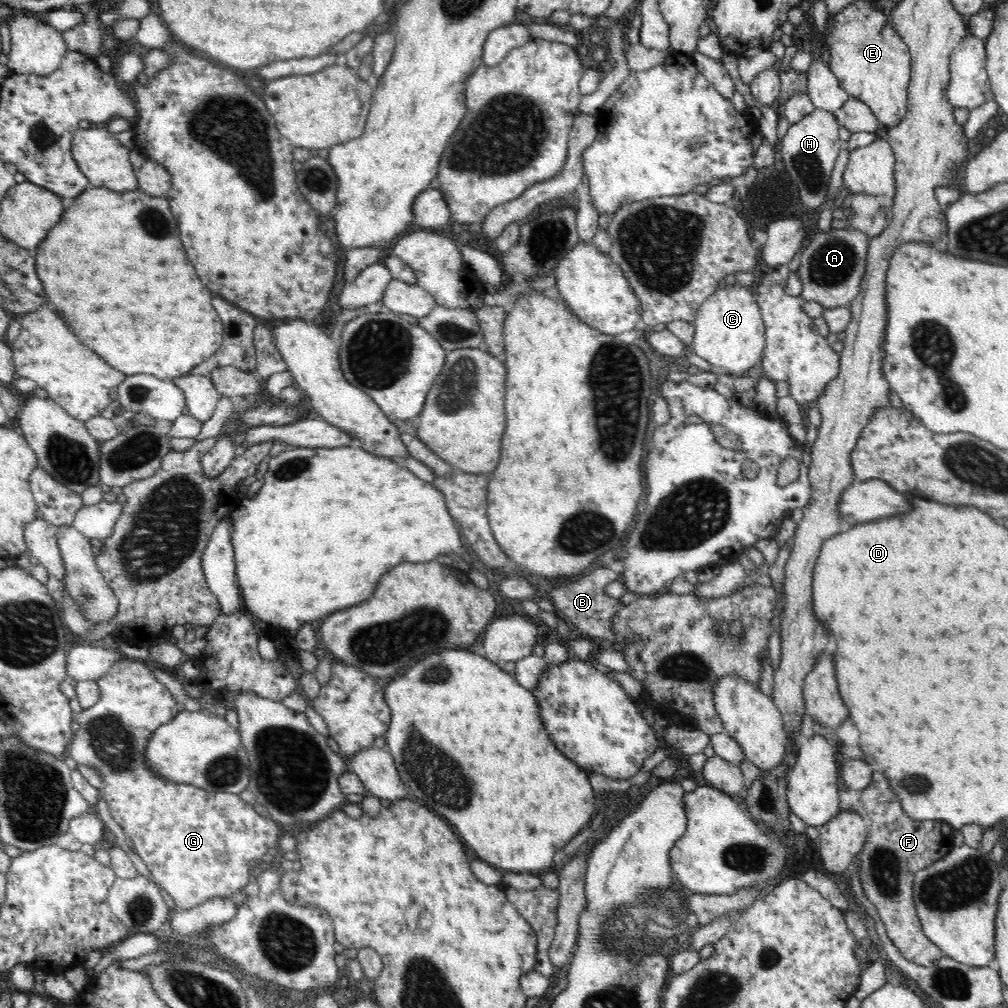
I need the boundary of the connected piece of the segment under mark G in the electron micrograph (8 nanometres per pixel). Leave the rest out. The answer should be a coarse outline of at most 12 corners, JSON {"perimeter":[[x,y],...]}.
{"perimeter":[[149,662],[96,678],[68,744],[177,910],[246,889],[282,832],[148,769],[179,712]]}

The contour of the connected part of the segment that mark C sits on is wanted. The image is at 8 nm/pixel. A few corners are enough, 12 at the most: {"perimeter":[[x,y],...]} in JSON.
{"perimeter":[[724,282],[696,310],[693,351],[746,376],[763,360],[755,293]]}

